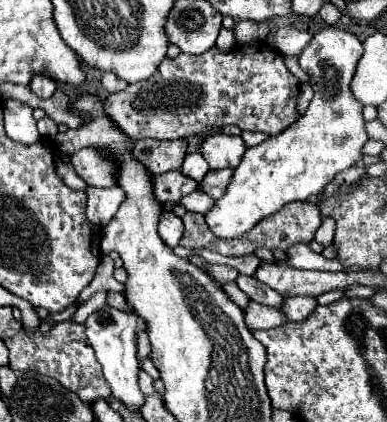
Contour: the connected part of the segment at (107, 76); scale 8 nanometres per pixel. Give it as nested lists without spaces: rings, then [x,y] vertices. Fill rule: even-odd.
[[[103,73],[101,83],[107,89],[107,93],[115,93],[115,91],[121,91],[121,89],[127,87],[127,83],[123,79],[119,79],[117,75],[113,75],[113,73]]]

